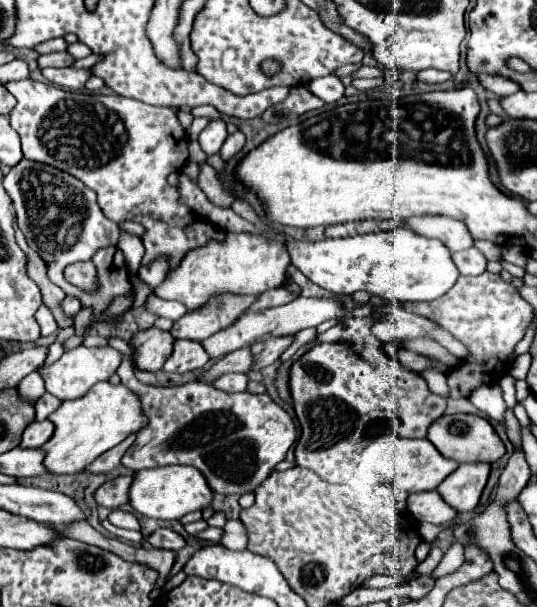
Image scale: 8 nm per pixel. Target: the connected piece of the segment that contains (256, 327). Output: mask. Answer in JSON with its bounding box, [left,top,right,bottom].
[203,297,345,359]

